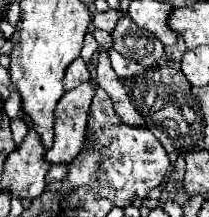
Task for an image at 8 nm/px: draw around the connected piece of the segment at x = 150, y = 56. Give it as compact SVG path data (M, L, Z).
M129 16L119 18L115 30L111 32L113 48L127 60L141 66L155 66L163 54L163 44L147 30L135 26Z

